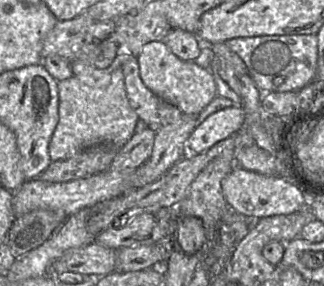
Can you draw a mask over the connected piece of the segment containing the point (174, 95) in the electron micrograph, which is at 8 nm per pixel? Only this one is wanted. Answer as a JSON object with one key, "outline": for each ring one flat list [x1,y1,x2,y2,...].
{"outline":[[164,41,146,43,137,56,143,83,157,96,176,106,184,114,198,115,217,95,212,72,193,61,176,56]]}

